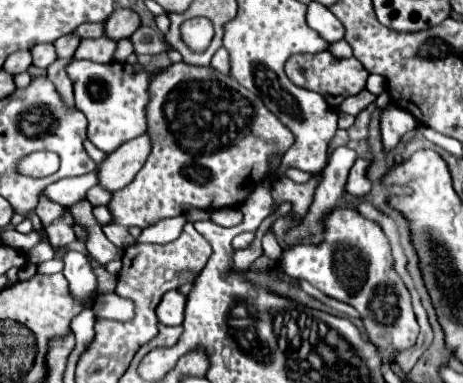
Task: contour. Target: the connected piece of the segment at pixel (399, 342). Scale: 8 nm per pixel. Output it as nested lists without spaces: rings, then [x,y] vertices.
[[[336,209],[324,221],[326,237],[320,245],[294,247],[282,253],[278,265],[290,277],[306,279],[324,295],[352,305],[364,323],[370,343],[376,345],[382,361],[388,365],[400,351],[414,347],[418,323],[410,305],[410,293],[392,267],[392,255],[382,229],[352,209]]]

